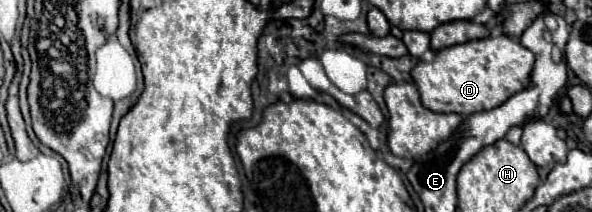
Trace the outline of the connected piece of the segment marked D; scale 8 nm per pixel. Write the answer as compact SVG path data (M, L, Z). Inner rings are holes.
M502 34L442 48L434 54L432 62L420 60L410 74L418 86L424 108L446 114L472 114L496 108L512 94L526 88L530 82L532 66L534 54L518 40Z

